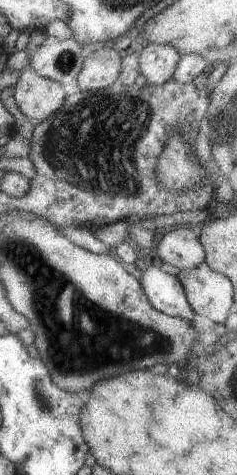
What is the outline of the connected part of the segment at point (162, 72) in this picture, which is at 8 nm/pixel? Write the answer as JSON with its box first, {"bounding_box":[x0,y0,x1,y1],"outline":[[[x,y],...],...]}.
{"bounding_box":[140,43,181,85],"outline":[[[151,43],[140,51],[140,74],[150,85],[163,85],[173,78],[173,73],[181,60],[179,49],[167,43]]]}

